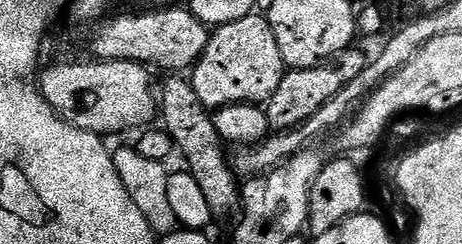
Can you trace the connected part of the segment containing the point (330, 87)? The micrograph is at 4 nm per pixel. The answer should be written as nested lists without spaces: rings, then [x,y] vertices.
[[[356,45],[350,46],[333,59],[327,59],[325,63],[319,63],[310,69],[285,70],[278,89],[274,89],[266,104],[269,128],[273,132],[297,130],[306,121],[310,121],[310,117],[314,117],[314,113],[318,113],[322,105],[338,97],[338,93],[342,93],[342,89],[346,89],[346,85],[350,85],[350,81],[354,81],[354,77],[358,77],[358,73],[368,67],[370,55],[358,48]]]

